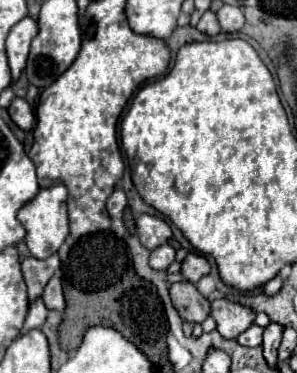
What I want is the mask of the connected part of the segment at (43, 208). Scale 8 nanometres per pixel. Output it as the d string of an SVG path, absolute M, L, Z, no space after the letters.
M54 185L48 189L40 189L40 193L20 209L18 221L26 229L26 245L36 259L46 259L54 253L58 253L62 243L68 237L68 213L66 213L66 187Z

